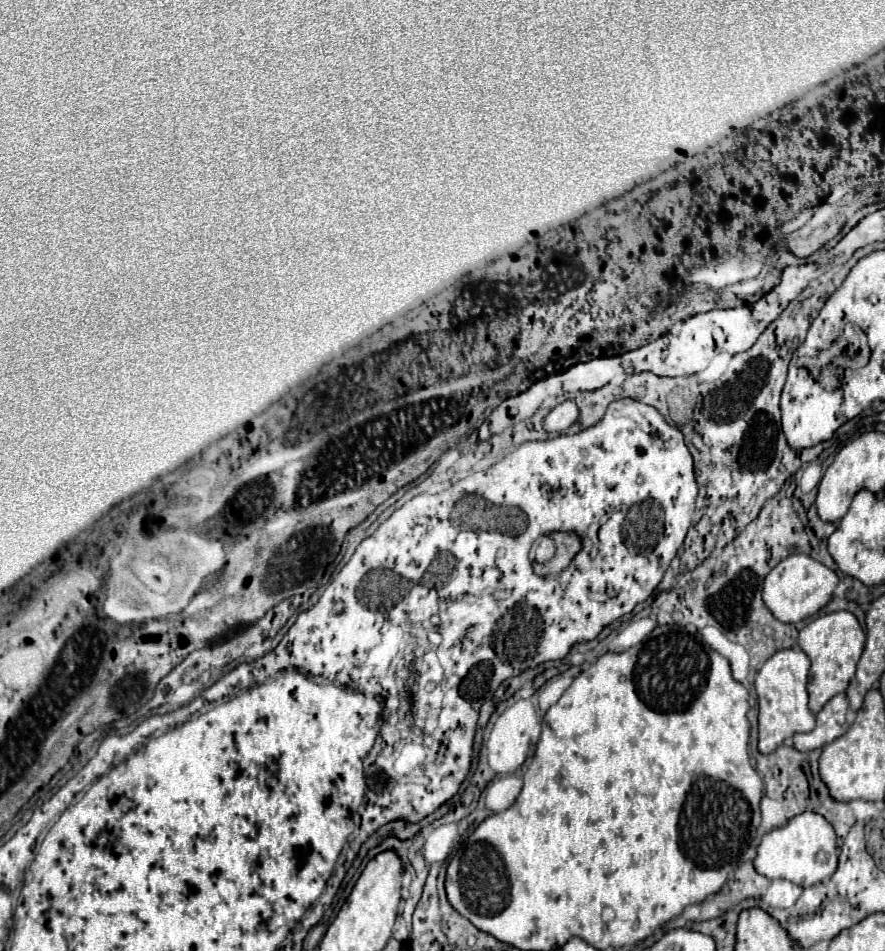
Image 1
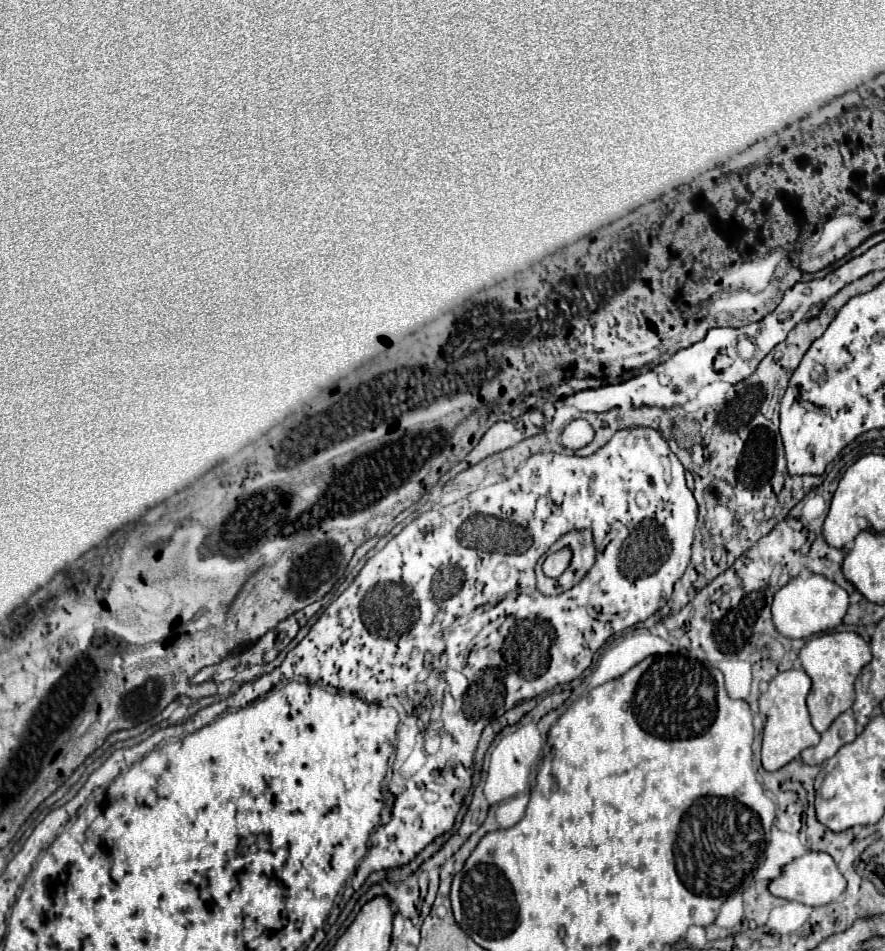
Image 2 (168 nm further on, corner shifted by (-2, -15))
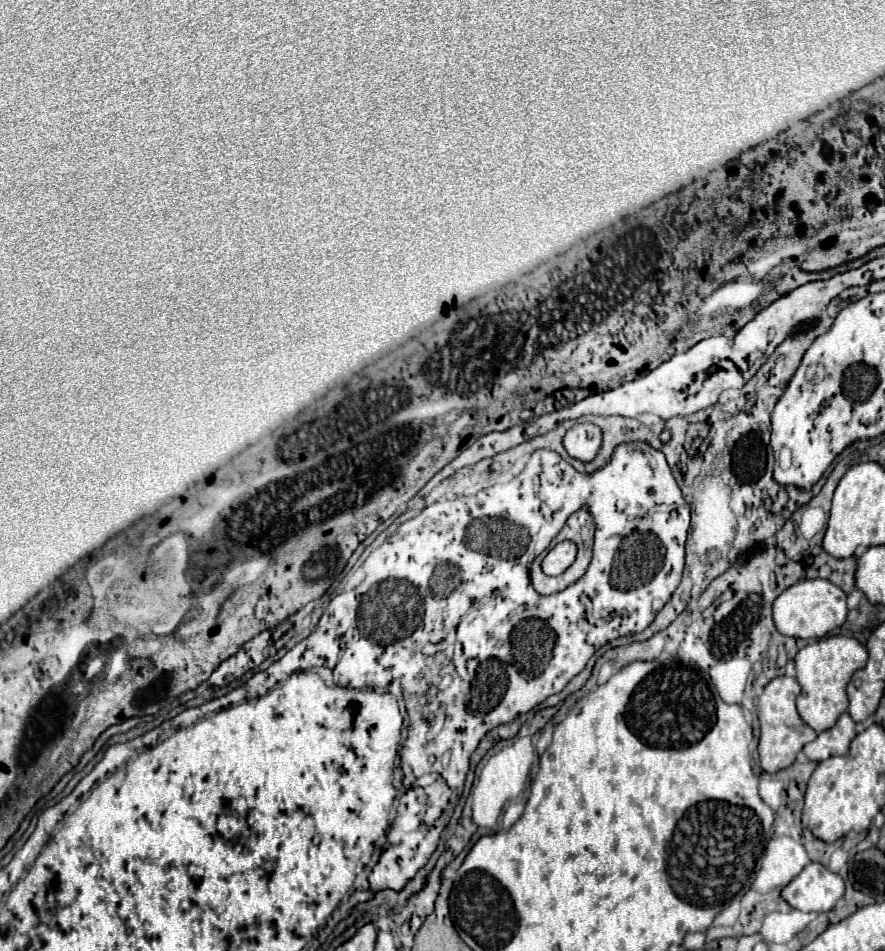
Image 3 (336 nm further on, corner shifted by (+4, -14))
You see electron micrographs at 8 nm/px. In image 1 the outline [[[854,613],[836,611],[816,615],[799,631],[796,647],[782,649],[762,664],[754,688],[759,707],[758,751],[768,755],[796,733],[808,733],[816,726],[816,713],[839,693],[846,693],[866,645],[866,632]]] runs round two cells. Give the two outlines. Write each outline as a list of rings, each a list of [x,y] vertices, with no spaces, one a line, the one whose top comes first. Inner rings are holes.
[[[839,610],[816,615],[799,631],[796,647],[801,648],[810,660],[807,694],[808,707],[813,714],[819,713],[835,695],[846,693],[849,682],[856,673],[857,662],[866,645],[866,632],[853,614]]]
[[[801,648],[782,649],[762,664],[756,674],[754,688],[759,707],[758,751],[768,755],[796,733],[808,733],[816,726],[816,714],[808,707],[807,684],[810,660]]]

